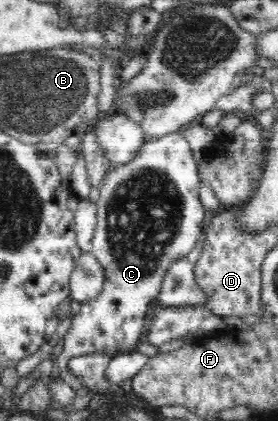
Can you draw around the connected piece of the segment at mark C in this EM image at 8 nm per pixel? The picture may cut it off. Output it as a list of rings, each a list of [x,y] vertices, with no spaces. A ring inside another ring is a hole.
[[[181,132],[149,139],[141,146],[139,154],[122,165],[113,166],[102,180],[97,205],[97,226],[92,242],[93,256],[105,271],[102,291],[91,300],[81,303],[80,311],[71,316],[72,324],[65,334],[63,352],[55,358],[54,375],[75,392],[83,388],[83,382],[71,373],[69,361],[77,356],[94,353],[108,354],[112,358],[121,354],[133,354],[137,344],[145,341],[147,319],[162,287],[163,277],[169,265],[179,257],[191,252],[208,216],[201,204],[198,162],[191,155],[191,147]]]

